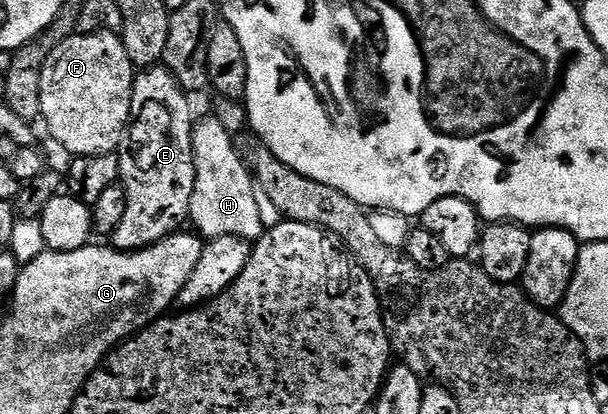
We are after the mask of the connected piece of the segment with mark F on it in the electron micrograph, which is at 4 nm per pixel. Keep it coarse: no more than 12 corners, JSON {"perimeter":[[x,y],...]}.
{"perimeter":[[76,34],[41,70],[41,120],[72,157],[114,153],[129,126],[97,112],[97,46]]}

